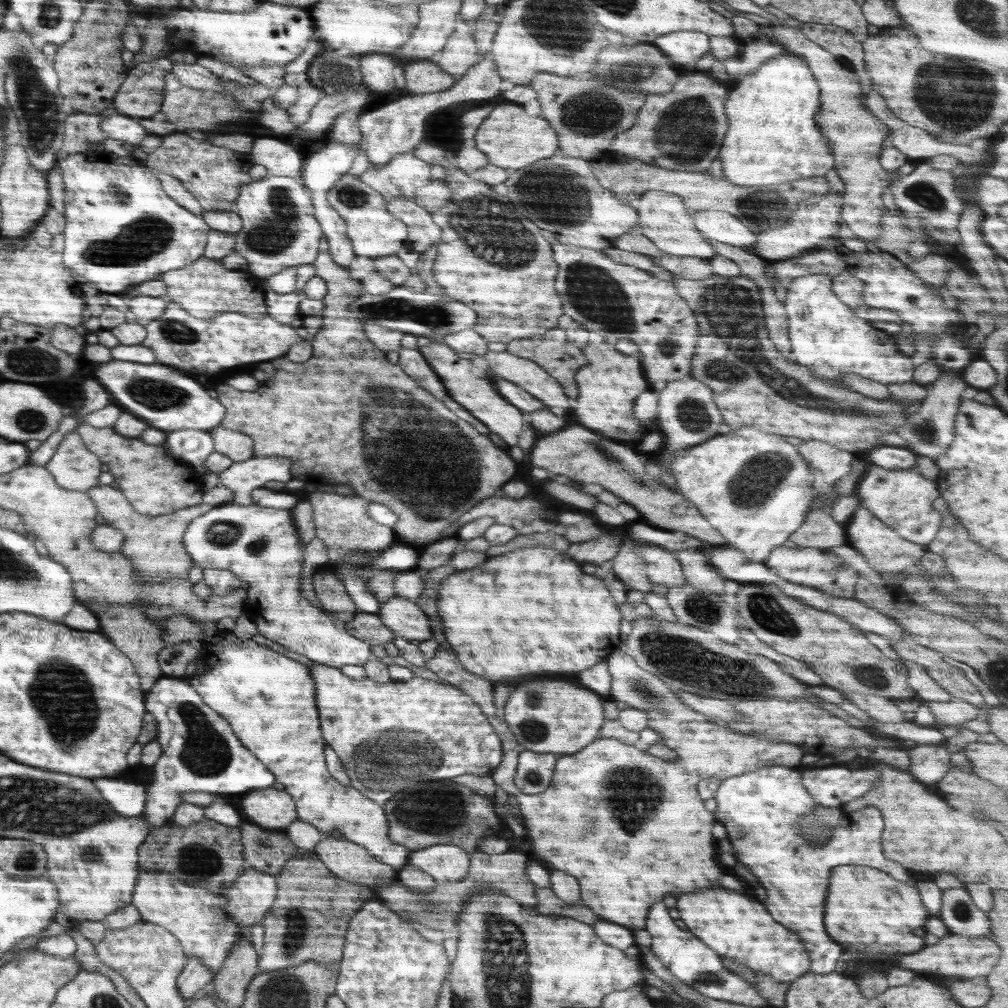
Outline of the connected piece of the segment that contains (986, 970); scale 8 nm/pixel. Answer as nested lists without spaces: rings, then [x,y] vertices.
[[[949,933],[943,938],[939,938],[938,943],[932,946],[925,946],[922,950],[915,953],[898,954],[900,958],[894,960],[894,966],[912,971],[917,971],[919,975],[923,973],[936,973],[942,976],[956,976],[961,978],[973,979],[975,981],[982,980],[992,972],[1000,958],[1001,950],[998,946],[988,938],[966,938],[966,936],[958,936],[958,934]]]

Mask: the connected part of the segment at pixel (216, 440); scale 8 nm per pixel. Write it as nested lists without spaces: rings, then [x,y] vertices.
[[[221,424],[211,428],[209,433],[213,438],[214,450],[229,456],[233,463],[253,458],[253,440],[247,434],[227,429]]]

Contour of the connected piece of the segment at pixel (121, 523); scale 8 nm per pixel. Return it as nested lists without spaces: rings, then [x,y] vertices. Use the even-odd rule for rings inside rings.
[[[110,485],[95,486],[86,494],[93,499],[99,514],[106,520],[106,524],[125,532],[126,540],[120,552],[133,562],[133,569],[139,579],[147,583],[161,583],[170,579],[188,578],[193,560],[184,548],[184,533],[190,522],[206,514],[213,507],[210,503],[202,502],[168,514],[148,516],[136,512],[123,492]]]

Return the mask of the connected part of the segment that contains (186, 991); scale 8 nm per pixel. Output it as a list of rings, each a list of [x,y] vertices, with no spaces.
[[[192,956],[187,959],[185,967],[178,975],[178,992],[182,995],[182,998],[189,1002],[196,994],[208,989],[213,978],[214,972],[204,966],[199,958]]]

